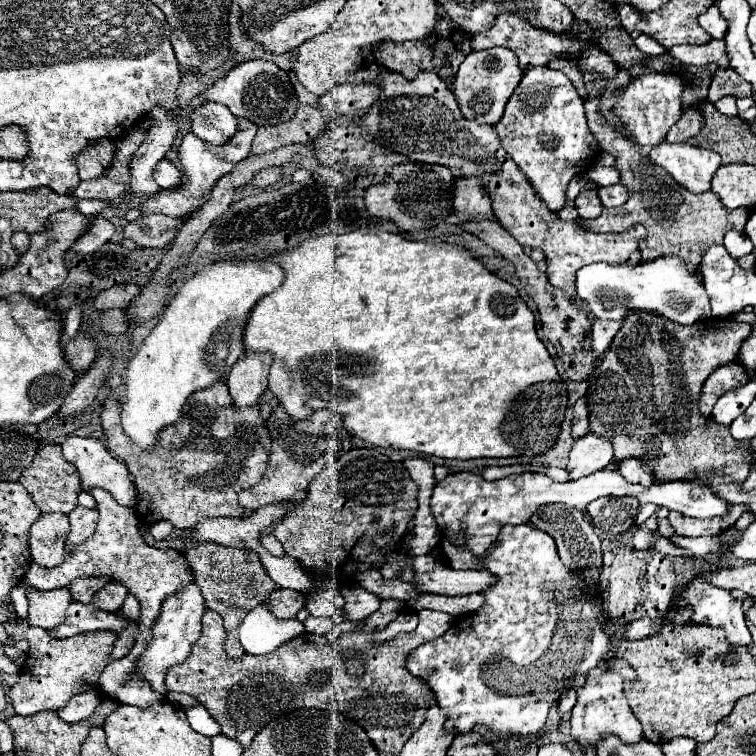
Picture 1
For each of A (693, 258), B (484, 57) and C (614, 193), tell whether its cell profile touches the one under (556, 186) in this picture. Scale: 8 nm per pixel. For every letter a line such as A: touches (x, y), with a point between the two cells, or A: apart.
A: touches (591, 130)
B: touches (509, 98)
C: apart

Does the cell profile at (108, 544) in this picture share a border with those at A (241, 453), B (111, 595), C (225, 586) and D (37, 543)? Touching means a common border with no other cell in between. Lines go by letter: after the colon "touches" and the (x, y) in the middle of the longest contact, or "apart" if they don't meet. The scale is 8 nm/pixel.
A: touches (135, 514)
B: touches (120, 583)
C: touches (191, 567)
D: touches (52, 567)

